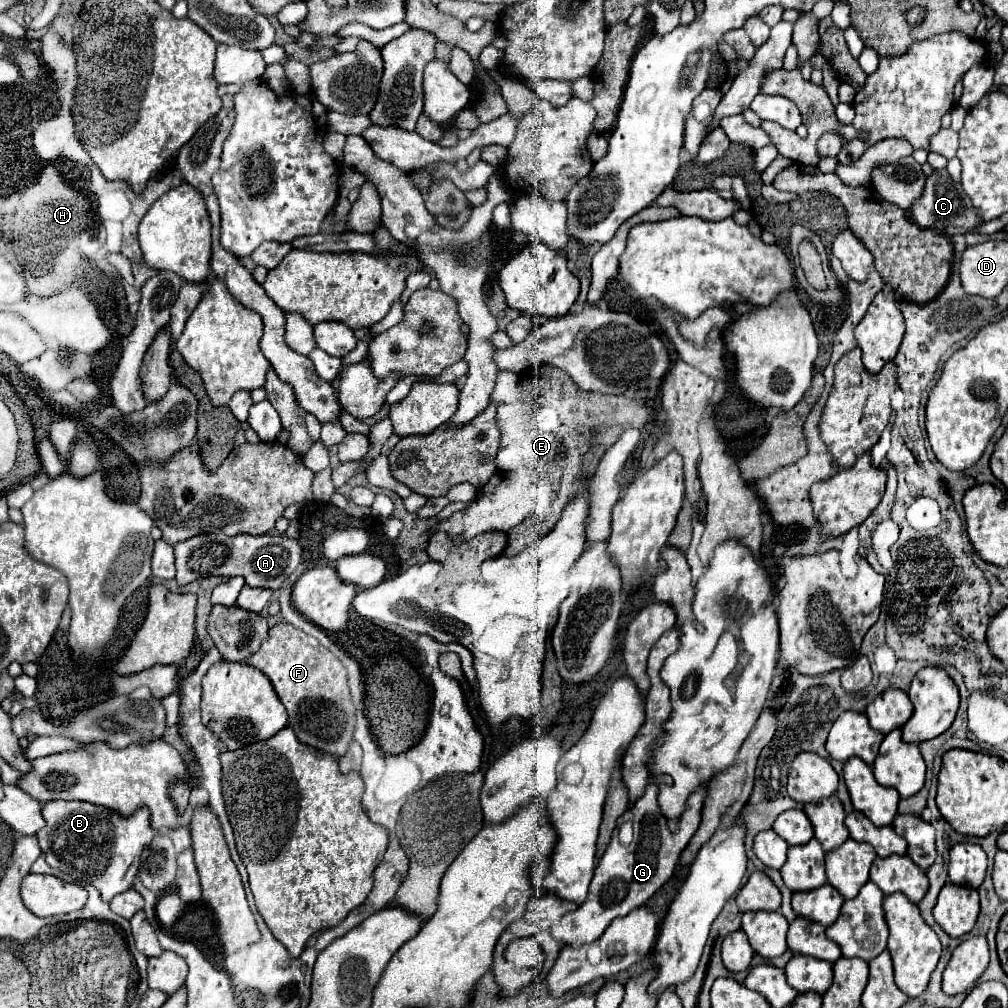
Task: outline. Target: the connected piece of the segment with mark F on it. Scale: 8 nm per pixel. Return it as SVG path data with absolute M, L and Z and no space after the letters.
M280 621L268 631L268 639L248 659L248 665L262 671L272 681L290 715L288 725L294 729L300 743L334 757L346 753L356 727L356 709L348 689L348 673L332 651L292 623Z

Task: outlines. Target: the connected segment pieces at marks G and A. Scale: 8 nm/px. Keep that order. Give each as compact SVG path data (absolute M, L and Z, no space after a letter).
M652 781L652 783L648 783L644 795L636 799L632 809L628 809L618 819L618 827L626 821L632 821L634 839L628 847L624 847L618 839L618 827L614 829L612 841L610 841L602 861L596 867L596 875L590 883L586 901L576 911L566 913L556 925L552 925L552 937L558 943L580 947L584 943L596 941L604 933L604 929L612 923L612 919L624 917L632 909L640 907L672 877L680 853L684 851L684 847L688 845L688 841L692 839L692 835L696 833L696 829L700 825L700 811L702 811L702 801L706 797L706 789L700 787L698 791L694 791L690 795L686 813L682 815L676 833L672 833L668 829L668 823L658 807L656 797L658 797L658 785L656 785L656 781Z
M198 535L190 537L178 545L174 545L176 553L176 581L182 585L210 577L236 577L242 575L250 587L264 589L280 589L282 583L292 575L302 557L302 547L296 539L288 539L286 535L236 535L236 537L220 537L220 535Z

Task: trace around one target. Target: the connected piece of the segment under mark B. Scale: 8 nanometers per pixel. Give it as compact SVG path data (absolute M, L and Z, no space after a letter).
M56 801L46 803L42 815L46 825L36 837L50 867L68 873L74 881L92 883L106 903L132 887L132 881L138 875L140 855L156 835L156 831L148 827L148 811L136 811L132 819L120 819L120 815L92 803Z

